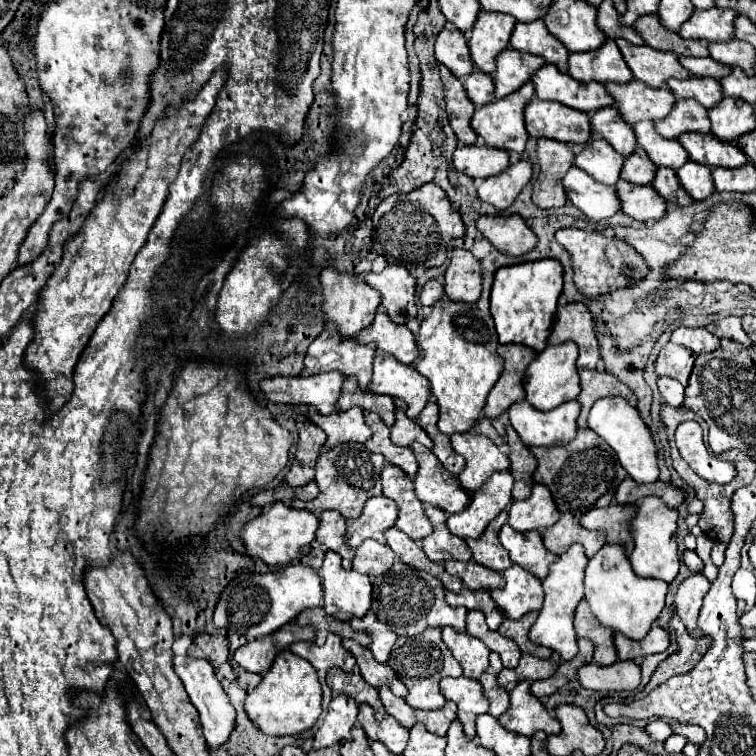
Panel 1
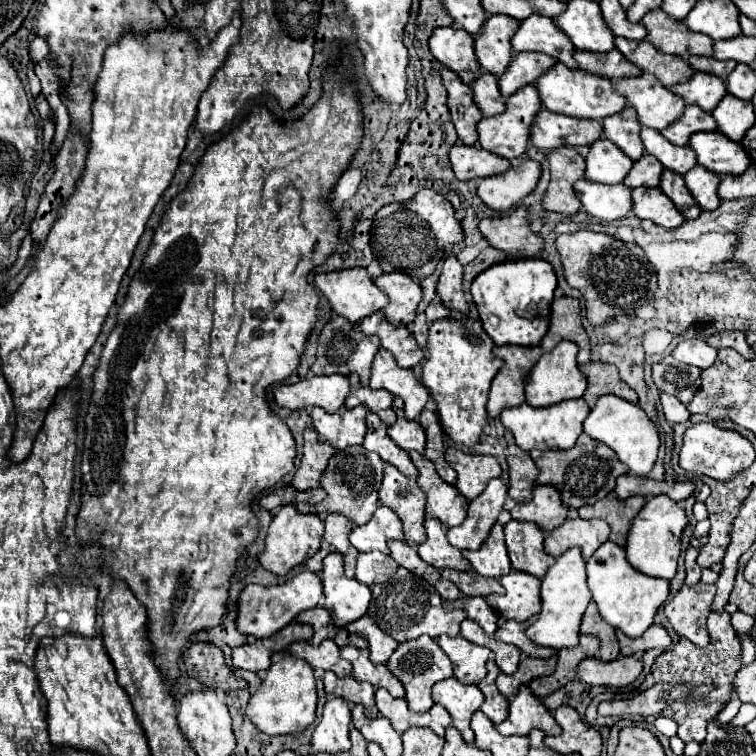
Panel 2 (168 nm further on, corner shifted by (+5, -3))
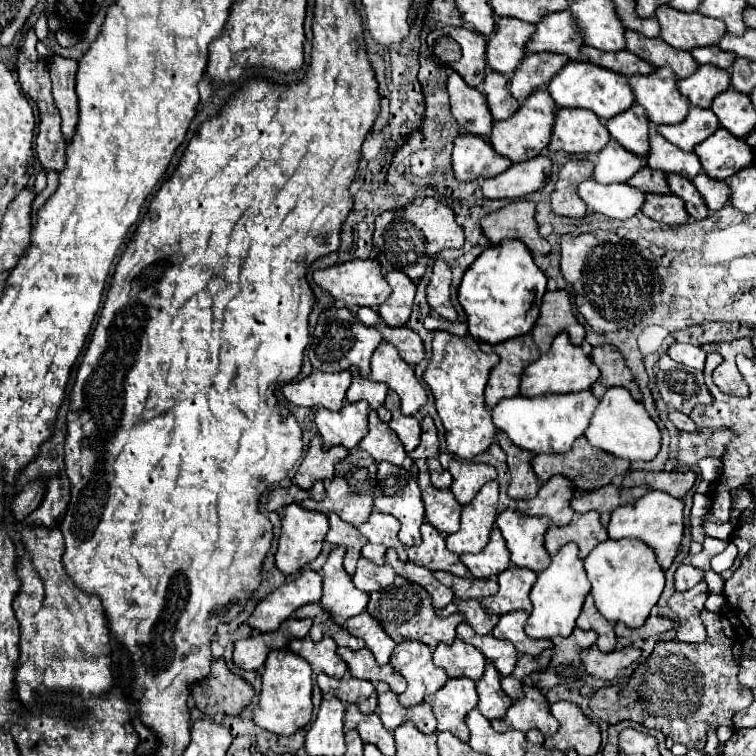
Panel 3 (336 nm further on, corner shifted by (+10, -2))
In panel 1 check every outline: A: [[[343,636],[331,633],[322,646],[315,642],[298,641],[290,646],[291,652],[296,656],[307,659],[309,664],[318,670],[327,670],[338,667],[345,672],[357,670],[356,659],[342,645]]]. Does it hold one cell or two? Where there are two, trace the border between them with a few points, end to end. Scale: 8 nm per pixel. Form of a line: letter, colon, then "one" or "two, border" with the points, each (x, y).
A: one

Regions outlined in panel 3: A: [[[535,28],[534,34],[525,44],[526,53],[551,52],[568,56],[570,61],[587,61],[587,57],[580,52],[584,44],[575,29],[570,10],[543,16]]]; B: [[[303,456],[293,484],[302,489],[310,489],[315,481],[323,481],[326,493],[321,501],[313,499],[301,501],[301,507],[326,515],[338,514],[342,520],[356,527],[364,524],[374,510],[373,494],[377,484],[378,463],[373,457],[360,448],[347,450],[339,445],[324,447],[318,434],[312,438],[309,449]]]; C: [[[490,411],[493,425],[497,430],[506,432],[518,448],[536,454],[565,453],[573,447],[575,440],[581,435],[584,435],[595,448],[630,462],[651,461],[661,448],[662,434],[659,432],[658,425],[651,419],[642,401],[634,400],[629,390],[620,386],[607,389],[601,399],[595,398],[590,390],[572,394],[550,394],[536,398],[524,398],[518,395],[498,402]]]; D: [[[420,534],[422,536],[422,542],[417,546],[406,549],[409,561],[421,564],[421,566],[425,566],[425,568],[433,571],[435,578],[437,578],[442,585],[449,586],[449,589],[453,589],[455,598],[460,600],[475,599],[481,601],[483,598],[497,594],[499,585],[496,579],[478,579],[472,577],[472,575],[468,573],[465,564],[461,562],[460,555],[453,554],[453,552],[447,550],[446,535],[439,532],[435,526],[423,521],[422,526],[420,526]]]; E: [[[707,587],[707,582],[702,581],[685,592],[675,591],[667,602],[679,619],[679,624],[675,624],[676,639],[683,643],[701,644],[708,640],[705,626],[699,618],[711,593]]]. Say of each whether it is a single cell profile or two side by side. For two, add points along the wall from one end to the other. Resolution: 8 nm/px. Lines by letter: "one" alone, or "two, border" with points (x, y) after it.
A: one
B: two, border (349, 450), (333, 467), (333, 475), (323, 481)
C: two, border (600, 399), (588, 421), (588, 425), (584, 429), (584, 434)
D: two, border (434, 573), (437, 570), (443, 570), (454, 573), (457, 576), (469, 574)
E: one

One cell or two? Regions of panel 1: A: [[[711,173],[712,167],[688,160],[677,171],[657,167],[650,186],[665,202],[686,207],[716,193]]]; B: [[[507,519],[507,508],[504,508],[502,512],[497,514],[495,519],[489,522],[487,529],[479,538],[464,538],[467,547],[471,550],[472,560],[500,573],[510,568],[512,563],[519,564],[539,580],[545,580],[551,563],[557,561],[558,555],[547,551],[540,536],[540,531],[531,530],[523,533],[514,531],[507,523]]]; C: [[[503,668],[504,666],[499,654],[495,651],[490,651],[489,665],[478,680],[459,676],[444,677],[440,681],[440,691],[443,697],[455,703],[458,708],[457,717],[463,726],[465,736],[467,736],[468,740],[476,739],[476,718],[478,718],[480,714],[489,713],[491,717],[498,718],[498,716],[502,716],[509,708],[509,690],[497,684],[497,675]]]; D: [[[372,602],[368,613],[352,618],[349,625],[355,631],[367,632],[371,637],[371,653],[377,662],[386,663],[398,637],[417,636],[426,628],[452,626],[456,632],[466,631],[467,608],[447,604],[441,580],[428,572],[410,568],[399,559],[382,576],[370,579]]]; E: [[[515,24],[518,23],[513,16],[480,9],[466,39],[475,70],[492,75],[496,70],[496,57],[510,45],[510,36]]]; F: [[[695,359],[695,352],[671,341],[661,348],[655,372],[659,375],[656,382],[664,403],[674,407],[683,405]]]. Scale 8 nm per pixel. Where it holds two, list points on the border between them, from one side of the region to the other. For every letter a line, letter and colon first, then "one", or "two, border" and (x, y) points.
A: two, border (675, 171), (674, 174), (682, 189), (693, 201)
B: two, border (506, 523), (497, 532), (497, 539), (512, 562)
C: two, border (478, 680), (488, 704), (488, 712)
D: two, border (368, 612), (370, 611), (398, 636)
E: one
F: two, border (659, 377), (661, 375), (670, 375), (685, 385)

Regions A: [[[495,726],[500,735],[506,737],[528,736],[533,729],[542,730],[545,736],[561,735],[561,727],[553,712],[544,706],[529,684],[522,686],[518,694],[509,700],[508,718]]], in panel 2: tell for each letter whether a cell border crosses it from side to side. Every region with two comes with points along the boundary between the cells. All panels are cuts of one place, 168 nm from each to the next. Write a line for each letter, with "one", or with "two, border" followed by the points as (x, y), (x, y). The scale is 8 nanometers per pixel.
A: one

